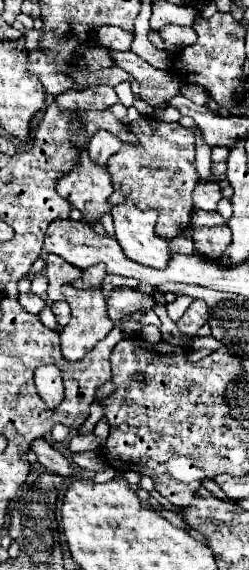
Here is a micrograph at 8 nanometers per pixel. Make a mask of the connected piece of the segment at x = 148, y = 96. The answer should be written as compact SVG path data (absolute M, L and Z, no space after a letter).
M110 48L104 50L110 54L116 66L134 76L134 80L140 84L140 98L150 106L166 104L180 92L180 78L176 78L176 74L172 74L170 70L158 70L134 52L116 52Z

